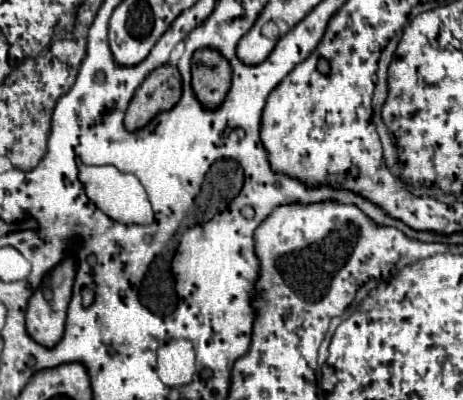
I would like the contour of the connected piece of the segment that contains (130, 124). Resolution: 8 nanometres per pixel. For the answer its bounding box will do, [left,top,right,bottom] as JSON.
[124,66,182,132]

